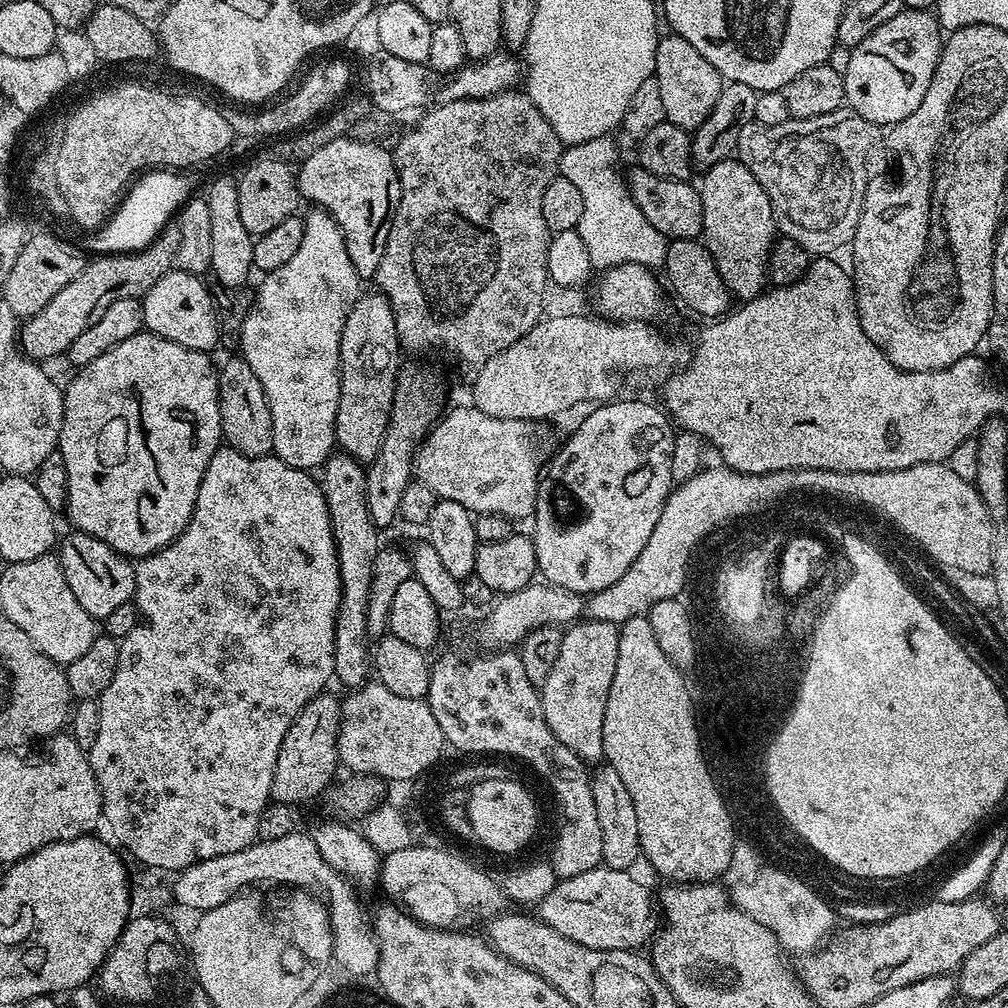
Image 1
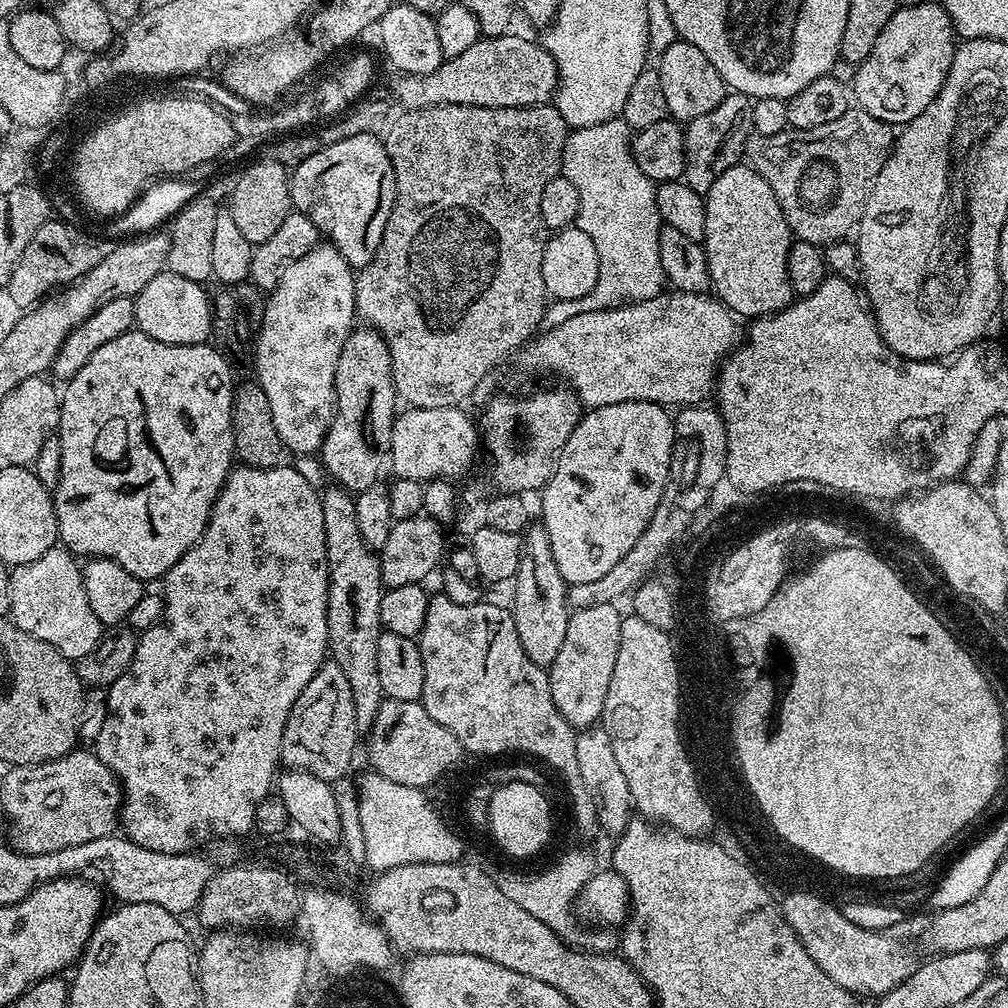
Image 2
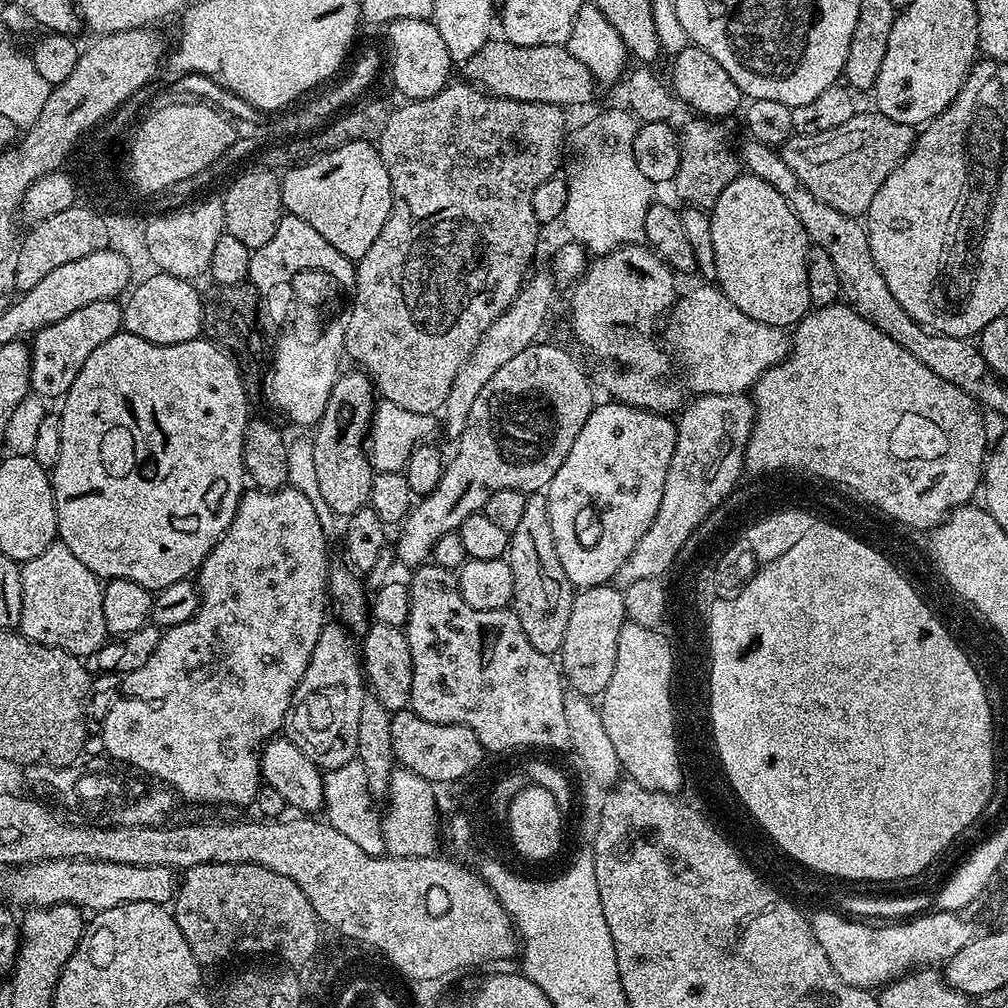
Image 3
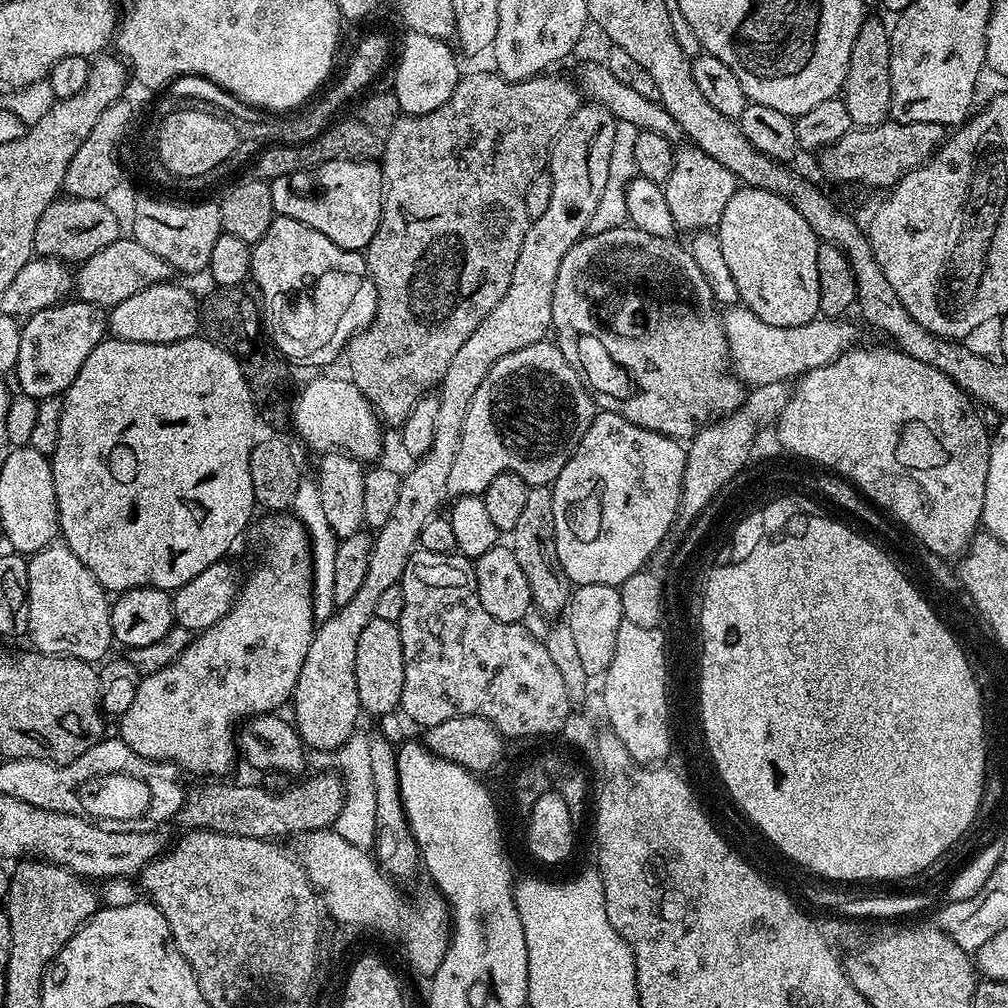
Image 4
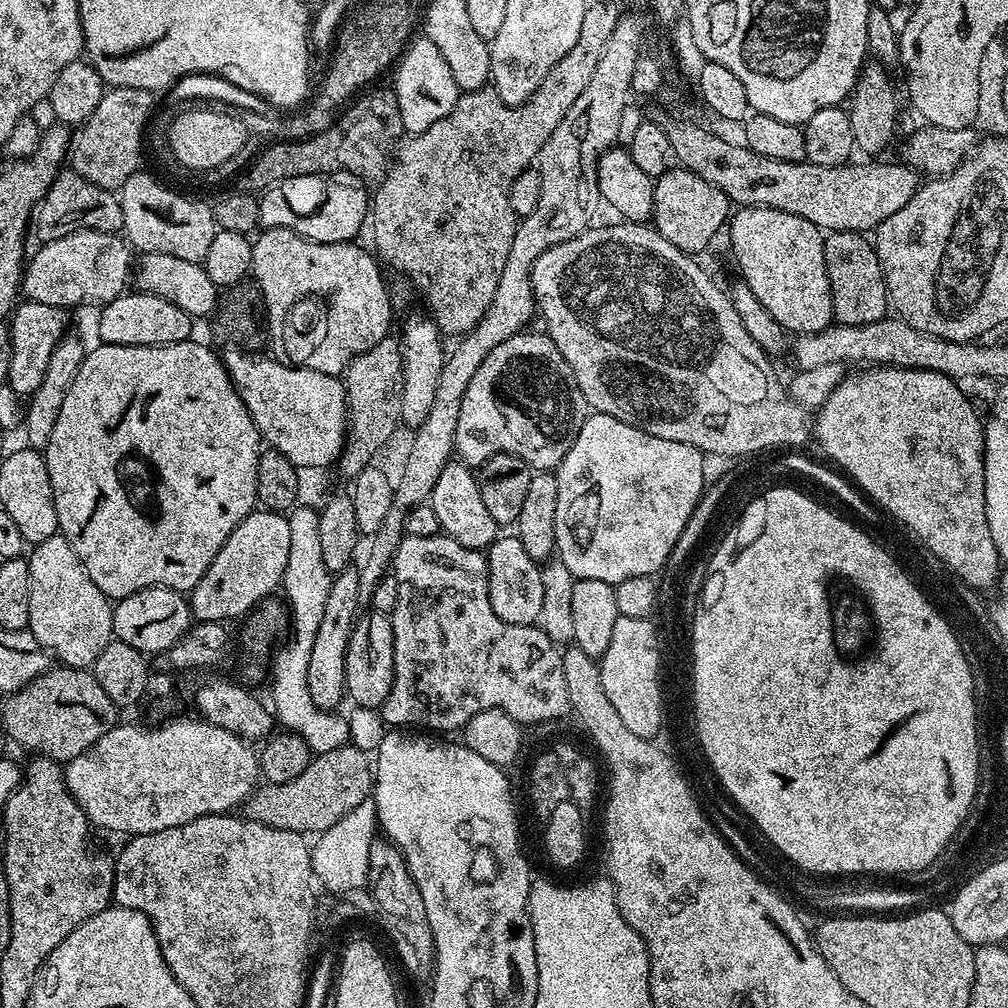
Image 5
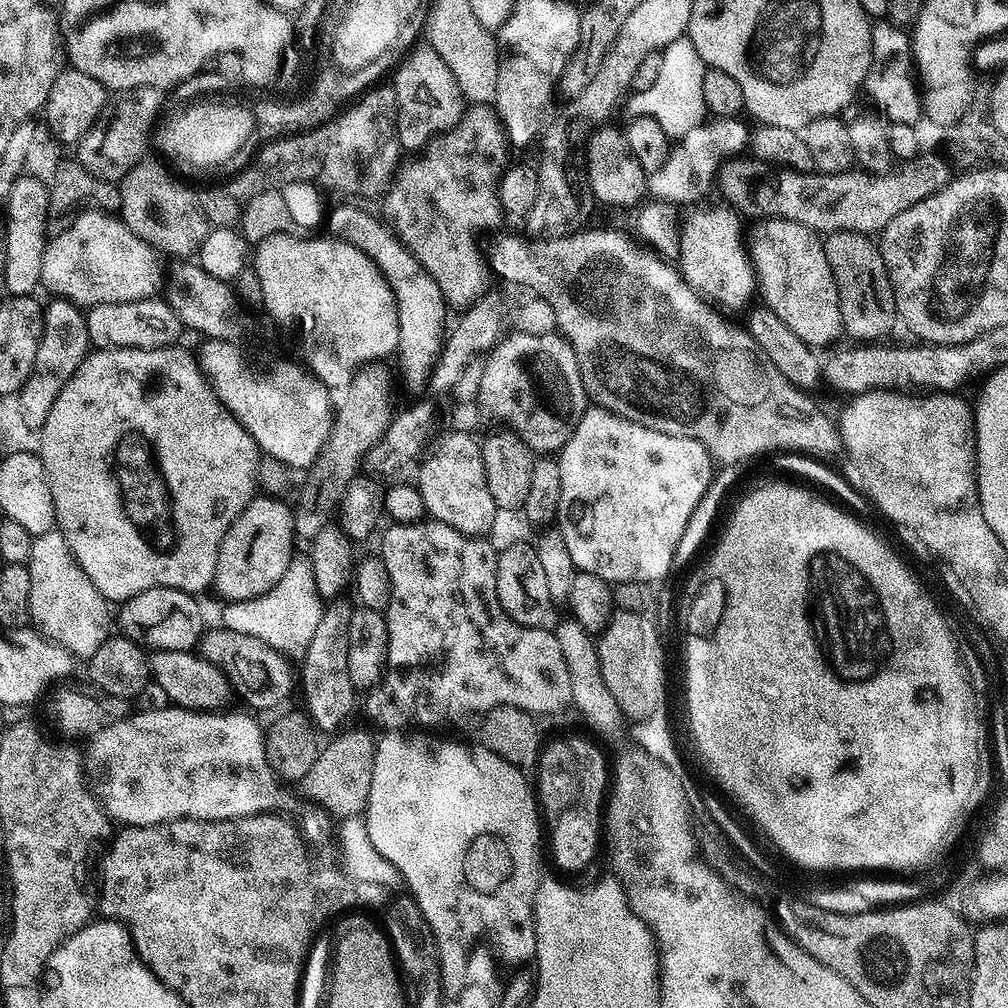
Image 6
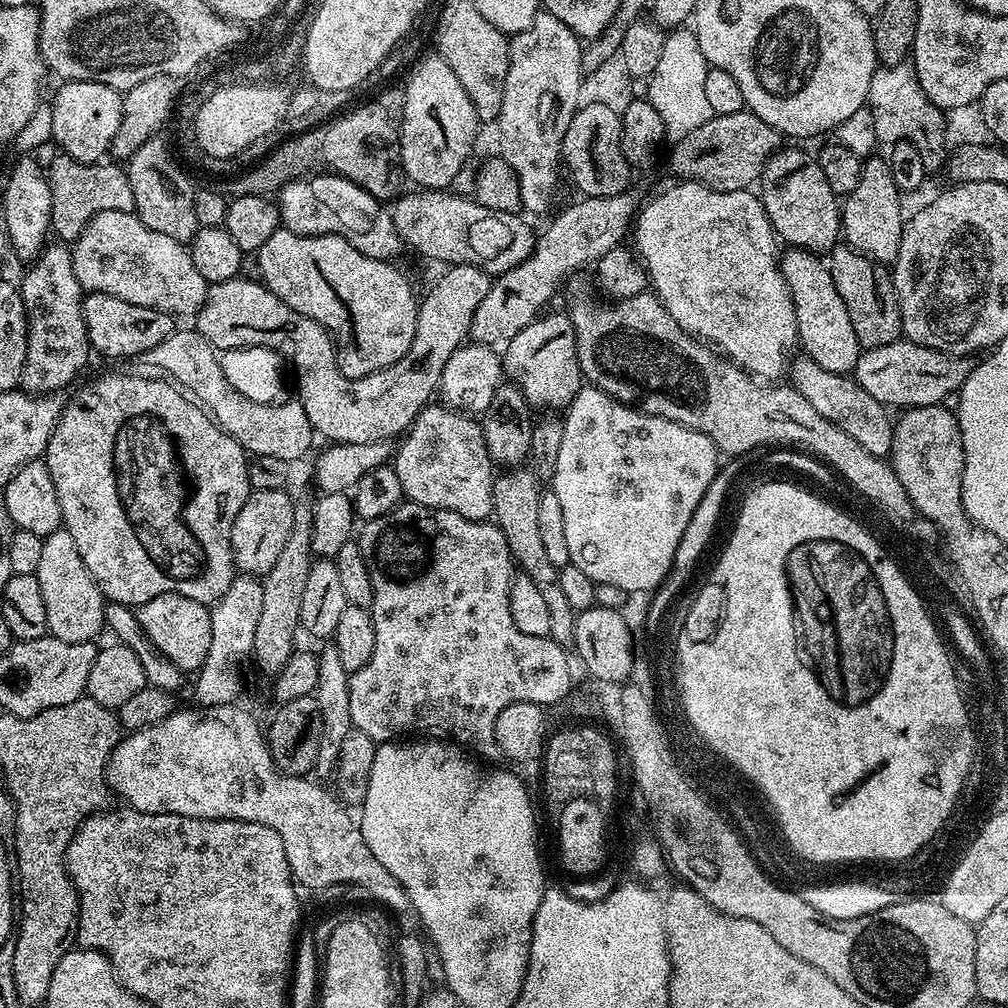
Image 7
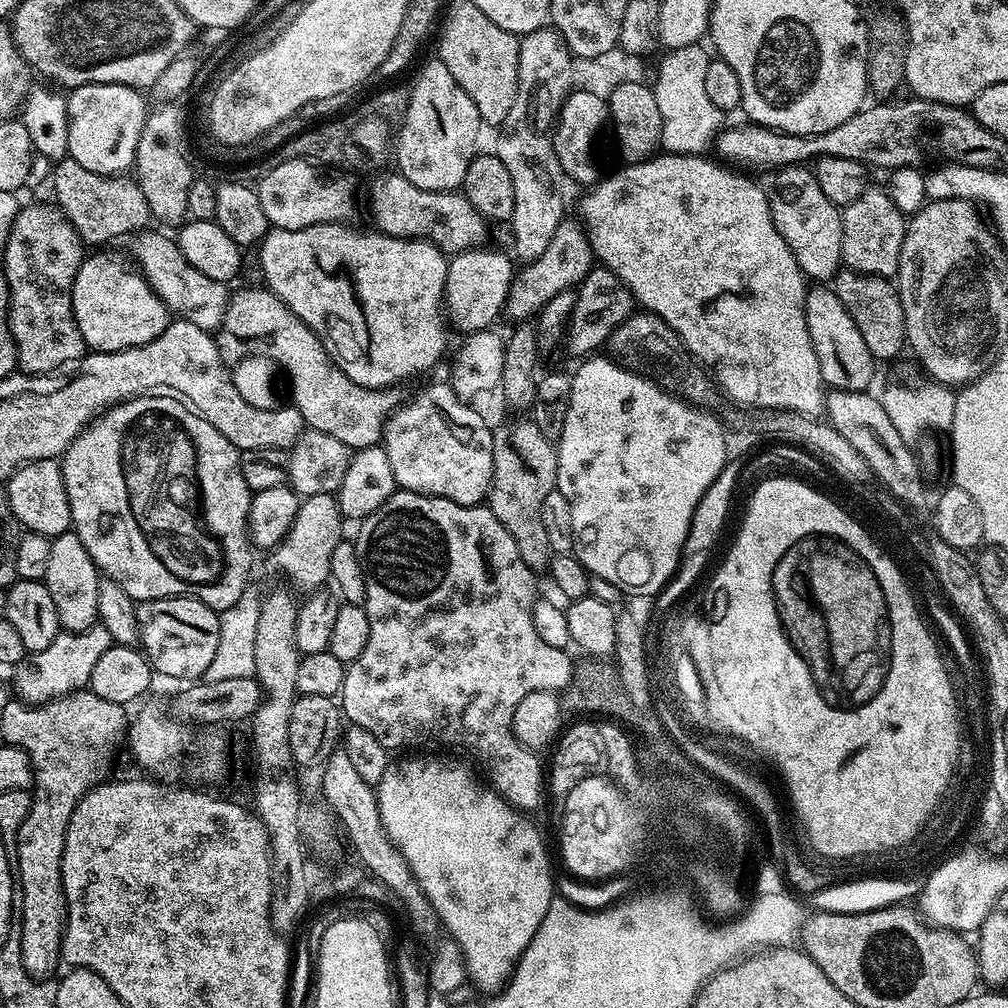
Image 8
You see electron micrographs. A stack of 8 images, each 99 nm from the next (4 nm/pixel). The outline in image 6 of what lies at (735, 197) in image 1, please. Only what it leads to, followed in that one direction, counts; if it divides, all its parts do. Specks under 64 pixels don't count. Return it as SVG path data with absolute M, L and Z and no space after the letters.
M764 218L750 232L752 268L756 271L759 295L764 295L763 307L769 308L802 342L823 350L827 344L844 336L842 310L838 302L838 286L826 262L826 250L821 237L797 220Z

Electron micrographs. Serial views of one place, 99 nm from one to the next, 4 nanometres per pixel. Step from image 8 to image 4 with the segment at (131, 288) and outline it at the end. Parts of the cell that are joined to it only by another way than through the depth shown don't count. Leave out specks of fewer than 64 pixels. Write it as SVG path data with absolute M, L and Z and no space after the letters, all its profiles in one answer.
M176 283L146 286L146 290L138 290L138 294L130 294L130 298L118 302L107 313L108 332L117 340L147 344L169 344L193 339L202 328L200 304L192 297L190 289Z

